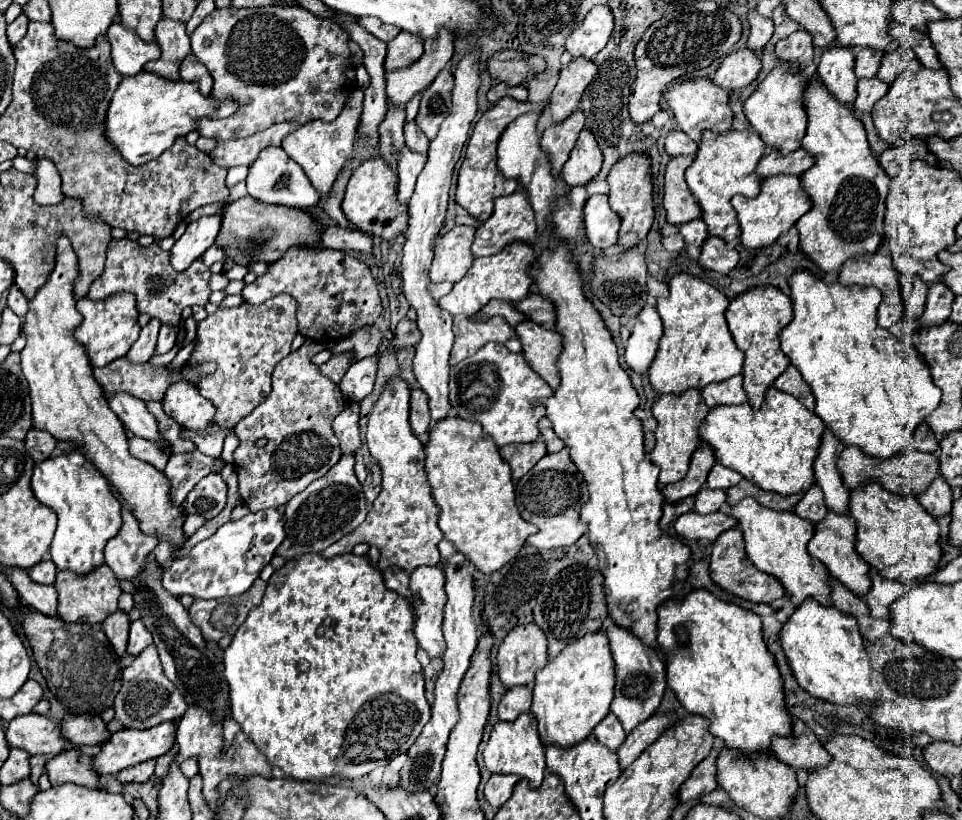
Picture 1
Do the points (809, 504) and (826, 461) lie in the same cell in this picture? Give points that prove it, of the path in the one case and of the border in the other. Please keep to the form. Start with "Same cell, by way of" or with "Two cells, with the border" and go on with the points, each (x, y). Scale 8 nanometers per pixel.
Two cells, with the border (816, 484), (818, 484), (822, 488), (824, 499), (826, 502), (826, 507), (829, 510)

